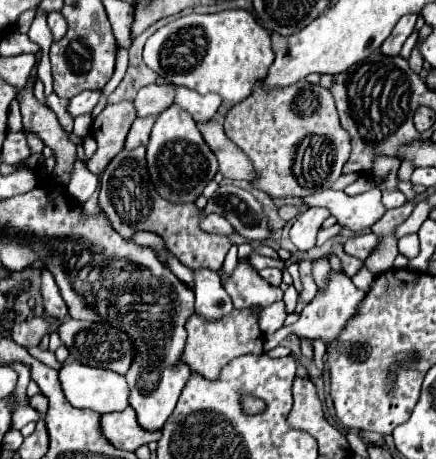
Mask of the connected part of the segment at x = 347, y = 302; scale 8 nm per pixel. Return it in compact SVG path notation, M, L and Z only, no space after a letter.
M331 269L327 281L325 281L325 287L317 291L317 295L313 297L313 301L301 311L301 317L295 325L289 325L289 327L281 327L279 331L275 331L273 335L265 335L265 351L269 351L271 347L279 345L287 335L295 333L295 335L301 335L301 337L309 337L309 339L323 339L325 343L331 343L343 329L343 325L355 315L357 311L357 305L361 303L363 299L363 291L357 289L353 285L353 281L349 279L349 275L345 271L335 271Z

